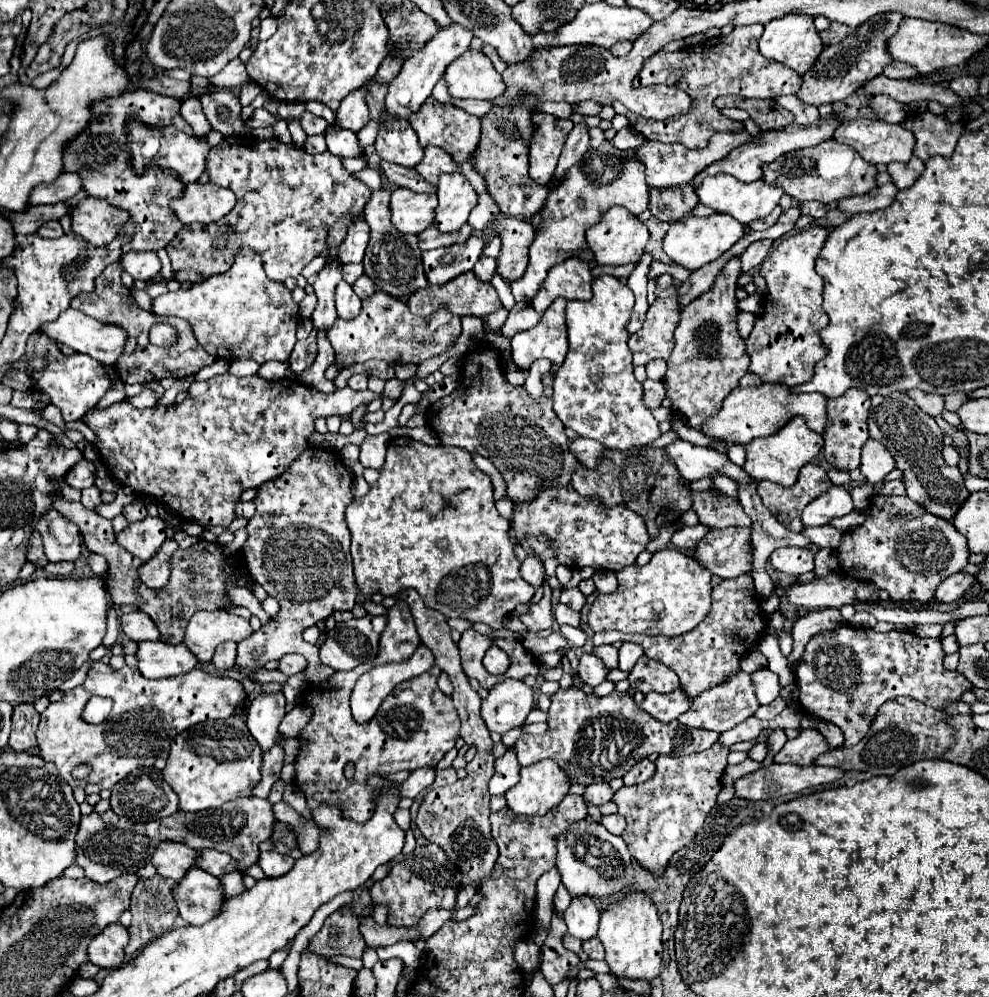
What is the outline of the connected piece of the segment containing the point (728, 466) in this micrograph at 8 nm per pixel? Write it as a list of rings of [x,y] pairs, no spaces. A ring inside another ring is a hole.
[[[678,439],[676,443],[666,447],[666,453],[676,463],[680,475],[688,481],[724,475],[724,477],[730,477],[736,485],[754,483],[754,479],[750,479],[750,475],[746,475],[742,467],[734,465],[728,459],[728,455],[718,453],[716,449],[698,447],[684,439]]]

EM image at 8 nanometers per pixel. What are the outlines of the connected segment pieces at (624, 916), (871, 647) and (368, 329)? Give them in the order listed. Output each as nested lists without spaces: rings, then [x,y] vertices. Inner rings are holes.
[[[632,891],[622,901],[616,901],[606,911],[602,911],[598,937],[606,949],[606,963],[612,975],[630,977],[630,979],[646,979],[646,981],[652,981],[654,977],[660,975],[662,923],[648,895],[642,895],[640,891]]]
[[[842,625],[838,629],[818,633],[808,641],[796,669],[796,683],[800,691],[798,703],[806,715],[838,725],[846,737],[844,745],[852,747],[866,735],[876,711],[888,699],[904,695],[934,709],[942,709],[950,701],[960,701],[960,693],[972,689],[972,685],[958,671],[944,669],[944,657],[946,653],[942,649],[940,639],[922,639],[916,633],[898,633],[898,631],[876,633],[872,629],[856,629],[850,625]]]
[[[376,291],[372,297],[362,301],[362,311],[356,319],[336,319],[334,327],[328,331],[328,339],[346,365],[384,359],[388,363],[422,363],[434,355],[446,351],[454,339],[460,335],[460,315],[450,315],[448,311],[436,311],[428,317],[416,317],[408,311],[408,305],[386,293]]]

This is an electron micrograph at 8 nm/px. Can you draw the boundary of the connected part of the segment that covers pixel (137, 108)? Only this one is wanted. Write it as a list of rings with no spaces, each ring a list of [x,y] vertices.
[[[144,89],[126,91],[118,97],[102,99],[92,105],[94,119],[90,127],[78,137],[74,137],[64,147],[64,171],[76,173],[82,179],[82,189],[96,199],[104,199],[110,205],[128,211],[130,217],[120,235],[132,235],[126,251],[160,251],[164,249],[174,235],[182,229],[180,219],[170,209],[170,201],[182,195],[186,183],[174,175],[174,171],[162,171],[158,167],[148,167],[146,173],[134,175],[130,163],[126,163],[126,123],[138,119],[150,127],[166,127],[170,119],[180,111],[180,101],[174,97],[164,97]]]

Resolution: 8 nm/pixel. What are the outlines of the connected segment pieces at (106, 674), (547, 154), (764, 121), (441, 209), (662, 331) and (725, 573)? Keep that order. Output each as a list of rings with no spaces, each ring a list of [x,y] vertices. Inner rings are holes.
[[[96,661],[88,669],[82,685],[64,691],[60,701],[44,709],[36,739],[42,759],[52,761],[72,787],[96,783],[102,789],[112,789],[112,785],[126,775],[150,767],[156,759],[166,759],[172,739],[186,727],[202,721],[228,719],[234,715],[234,707],[244,699],[246,691],[240,681],[212,677],[202,669],[194,669],[182,677],[146,679],[138,667],[126,665],[122,669],[112,669],[108,663]],[[92,695],[110,697],[114,703],[108,719],[100,725],[90,725],[82,719],[82,709]],[[80,763],[92,767],[86,779],[72,777],[72,769]]]
[[[548,113],[534,115],[534,123],[538,129],[530,143],[530,177],[538,185],[548,185],[554,175],[566,135],[572,131],[574,123],[568,119],[556,119]]]
[[[730,95],[730,97],[718,97],[714,103],[718,109],[724,109],[724,107],[744,109],[762,131],[770,131],[770,129],[780,131],[794,121],[794,115],[778,107],[772,99],[740,99]]]
[[[458,171],[440,175],[434,225],[440,231],[458,231],[468,221],[468,215],[476,203],[478,193],[472,189],[466,177],[462,177]]]
[[[674,285],[656,295],[642,329],[628,339],[628,347],[634,351],[634,365],[646,365],[652,359],[670,359],[680,313],[682,305],[678,303],[678,289]]]
[[[748,527],[710,531],[696,547],[694,557],[720,579],[752,575],[752,551]]]

